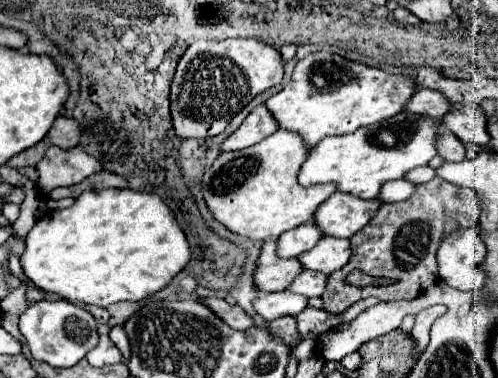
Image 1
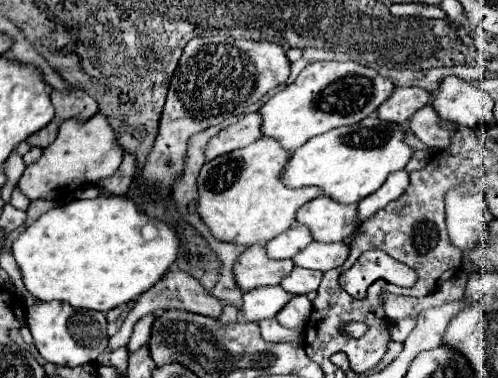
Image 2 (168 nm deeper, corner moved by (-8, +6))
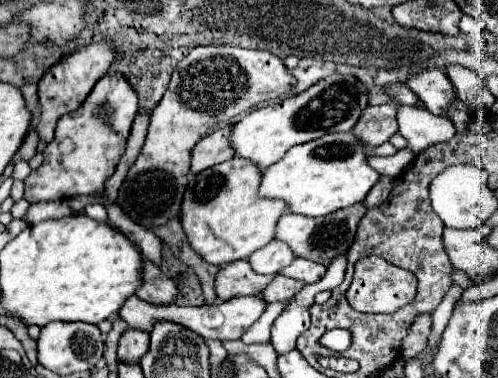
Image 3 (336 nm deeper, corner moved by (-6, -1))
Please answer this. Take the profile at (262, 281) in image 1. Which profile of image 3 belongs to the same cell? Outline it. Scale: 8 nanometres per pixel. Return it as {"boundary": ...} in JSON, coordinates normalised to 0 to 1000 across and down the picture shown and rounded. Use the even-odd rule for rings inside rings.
{"boundary":[[[470,690],[438,717],[430,770],[442,796],[458,796],[482,780],[522,780],[526,759],[534,759],[542,738],[546,728],[510,722],[498,690]]]}

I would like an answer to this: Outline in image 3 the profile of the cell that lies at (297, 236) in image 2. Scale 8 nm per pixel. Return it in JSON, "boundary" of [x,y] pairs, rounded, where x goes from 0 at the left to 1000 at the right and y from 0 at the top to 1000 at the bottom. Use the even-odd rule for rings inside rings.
{"boundary":[[[542,638],[526,659],[510,664],[498,690],[502,690],[502,701],[506,701],[506,712],[514,722],[522,722],[522,728],[554,728],[586,685],[590,685],[590,669],[582,664],[582,653],[574,653],[570,643],[558,643],[558,638]]]}

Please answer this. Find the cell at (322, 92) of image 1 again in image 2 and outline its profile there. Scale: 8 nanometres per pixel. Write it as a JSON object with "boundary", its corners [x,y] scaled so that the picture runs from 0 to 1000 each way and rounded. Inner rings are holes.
{"boundary":[[[627,164],[602,201],[570,238],[550,249],[526,286],[526,344],[530,360],[562,370],[570,392],[590,402],[622,365],[651,354],[679,333],[699,333],[751,302],[767,270],[791,243],[791,217],[779,201],[759,196],[747,180],[715,164]]]}

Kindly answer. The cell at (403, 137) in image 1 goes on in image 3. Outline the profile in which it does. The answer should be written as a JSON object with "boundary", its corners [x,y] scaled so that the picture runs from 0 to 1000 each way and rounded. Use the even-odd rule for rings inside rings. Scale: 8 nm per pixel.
{"boundary":[[[663,352],[643,368],[582,389],[582,399],[558,431],[530,447],[518,521],[566,526],[578,563],[647,574],[667,558],[703,548],[719,532],[731,532],[735,511],[755,489],[759,474],[763,463],[739,437],[727,373],[719,373],[715,357]],[[643,389],[655,394],[655,410],[639,405]]]}

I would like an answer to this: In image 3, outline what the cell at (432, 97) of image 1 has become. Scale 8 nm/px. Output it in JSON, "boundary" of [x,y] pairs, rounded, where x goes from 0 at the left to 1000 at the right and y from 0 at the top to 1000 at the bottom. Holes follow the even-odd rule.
{"boundary":[[[771,272],[755,283],[735,283],[719,325],[711,331],[707,352],[731,378],[735,394],[751,394],[767,378],[775,378],[795,347],[795,278],[799,272]]]}

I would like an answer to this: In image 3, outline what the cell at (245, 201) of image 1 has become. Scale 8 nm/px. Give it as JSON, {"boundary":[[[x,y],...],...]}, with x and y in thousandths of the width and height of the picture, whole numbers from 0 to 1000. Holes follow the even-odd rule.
{"boundary":[[[466,415],[442,437],[430,437],[398,463],[386,463],[378,479],[378,495],[369,505],[365,548],[361,548],[361,590],[373,616],[378,648],[422,701],[446,706],[454,696],[478,690],[478,685],[498,685],[510,664],[522,653],[538,648],[550,632],[550,590],[566,569],[566,537],[550,526],[518,526],[510,505],[518,505],[518,452],[506,431],[494,431],[490,421]]]}

